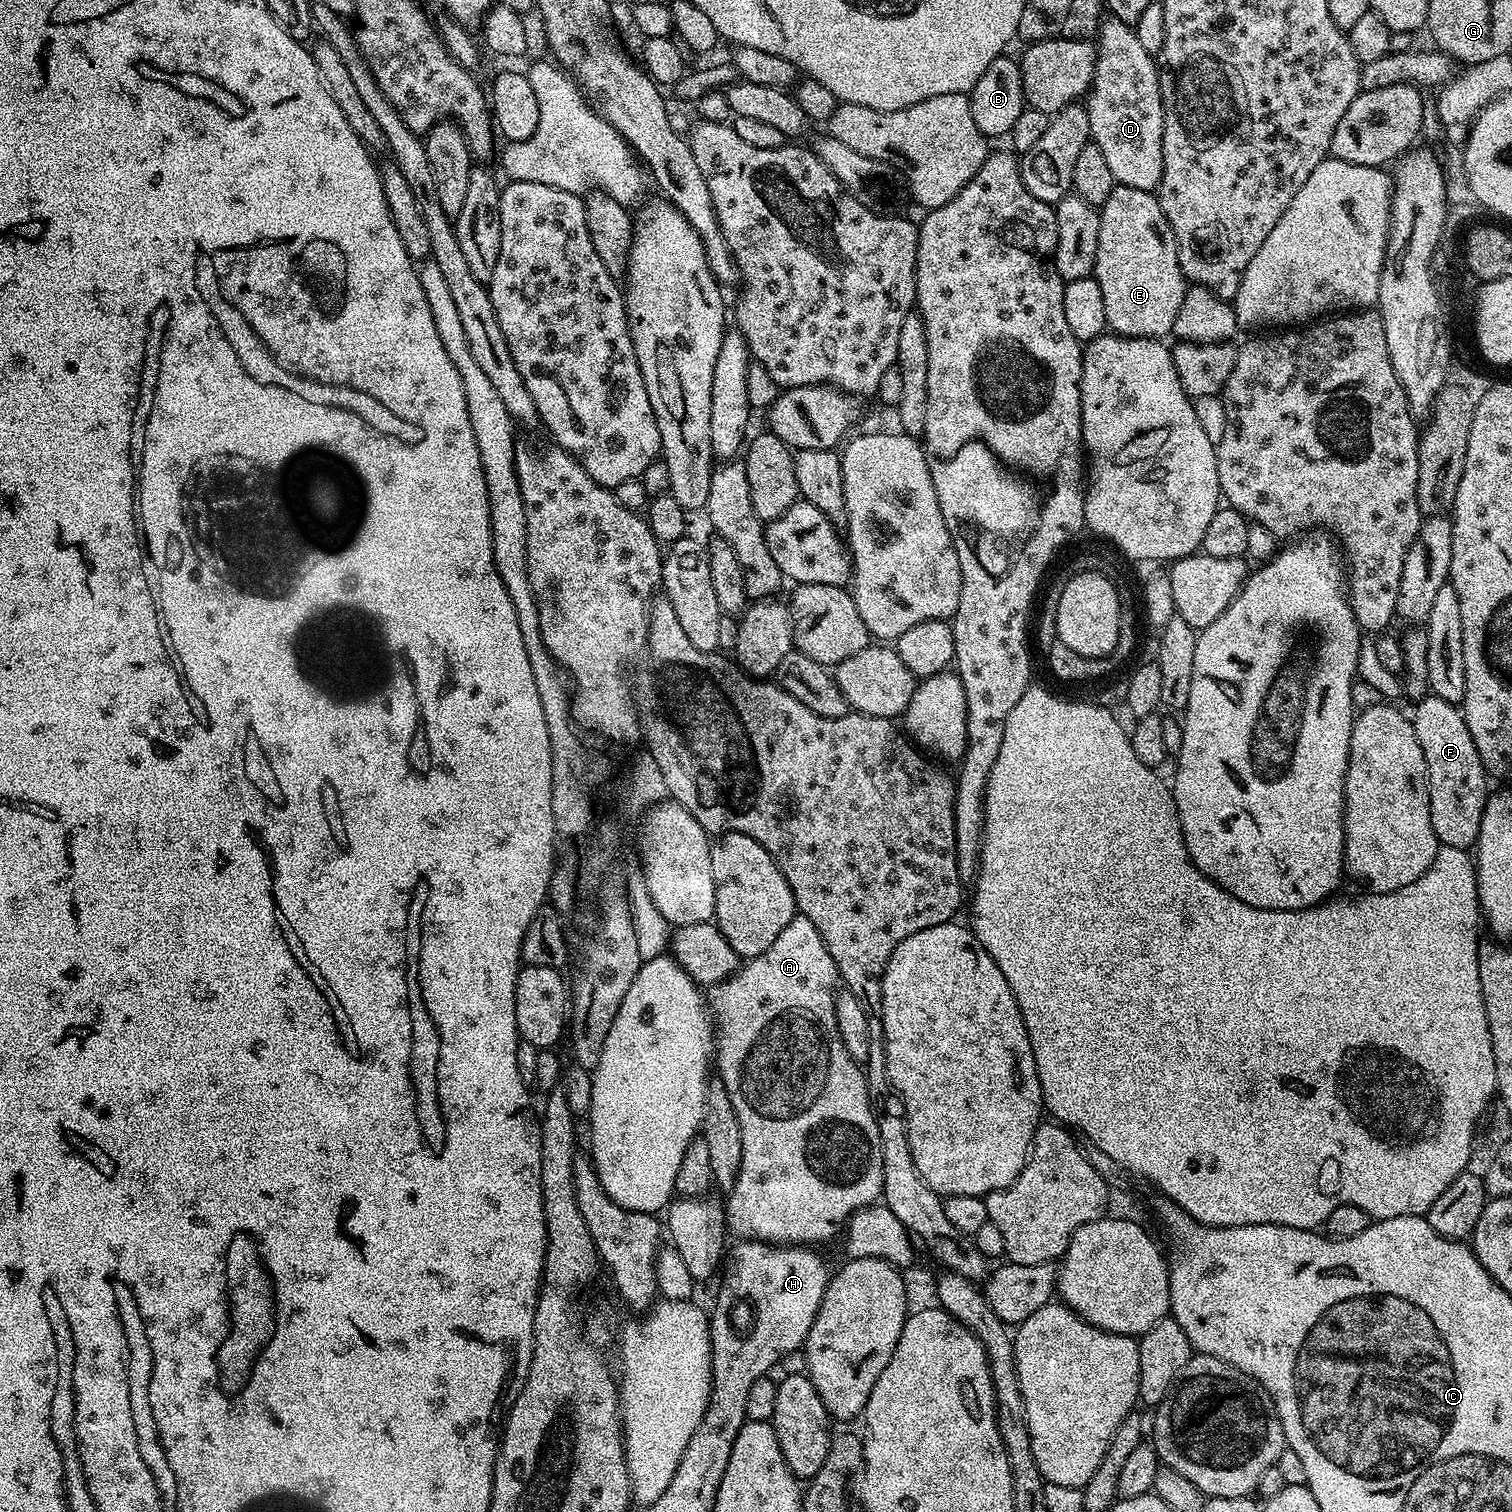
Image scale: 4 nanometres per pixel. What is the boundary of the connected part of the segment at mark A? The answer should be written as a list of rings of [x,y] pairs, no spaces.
[[[797,915],[774,938],[774,946],[762,954],[745,959],[736,973],[728,980],[711,989],[710,1012],[714,1017],[714,1064],[720,1067],[718,1078],[734,1102],[734,1114],[738,1114],[738,1126],[742,1126],[742,1166],[736,1175],[736,1184],[727,1193],[724,1204],[724,1218],[729,1233],[740,1240],[762,1240],[765,1244],[785,1246],[820,1246],[836,1235],[852,1219],[852,1215],[863,1208],[871,1208],[882,1196],[882,1138],[878,1134],[878,1122],[874,1122],[872,1103],[868,1097],[868,1078],[865,1069],[846,1054],[842,1038],[838,1038],[838,1022],[834,1022],[836,1013],[836,994],[838,991],[838,973],[822,934],[814,930],[810,918]]]

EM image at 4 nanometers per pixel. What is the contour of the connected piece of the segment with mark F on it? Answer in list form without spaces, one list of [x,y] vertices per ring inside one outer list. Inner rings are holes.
[[[1429,694],[1415,701],[1413,708],[1416,709],[1410,712],[1410,719],[1426,758],[1430,822],[1436,839],[1446,848],[1471,849],[1478,838],[1482,810],[1490,795],[1490,777],[1480,761],[1478,746],[1474,746],[1463,711],[1457,705]]]

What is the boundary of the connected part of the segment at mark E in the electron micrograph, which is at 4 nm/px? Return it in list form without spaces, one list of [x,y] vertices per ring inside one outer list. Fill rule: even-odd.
[[[1117,184],[1099,213],[1094,275],[1102,286],[1108,328],[1118,336],[1167,337],[1184,301],[1186,281],[1178,262],[1174,230],[1162,214],[1159,199],[1152,192]]]

